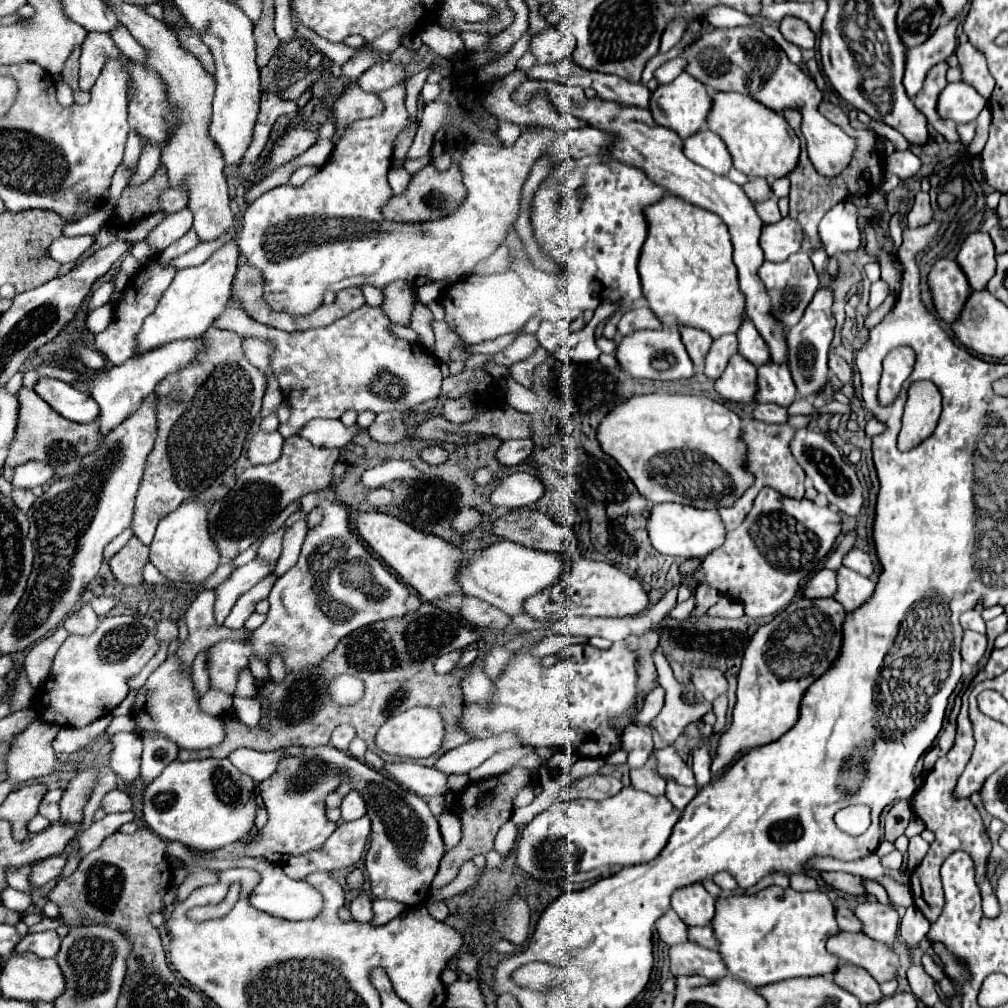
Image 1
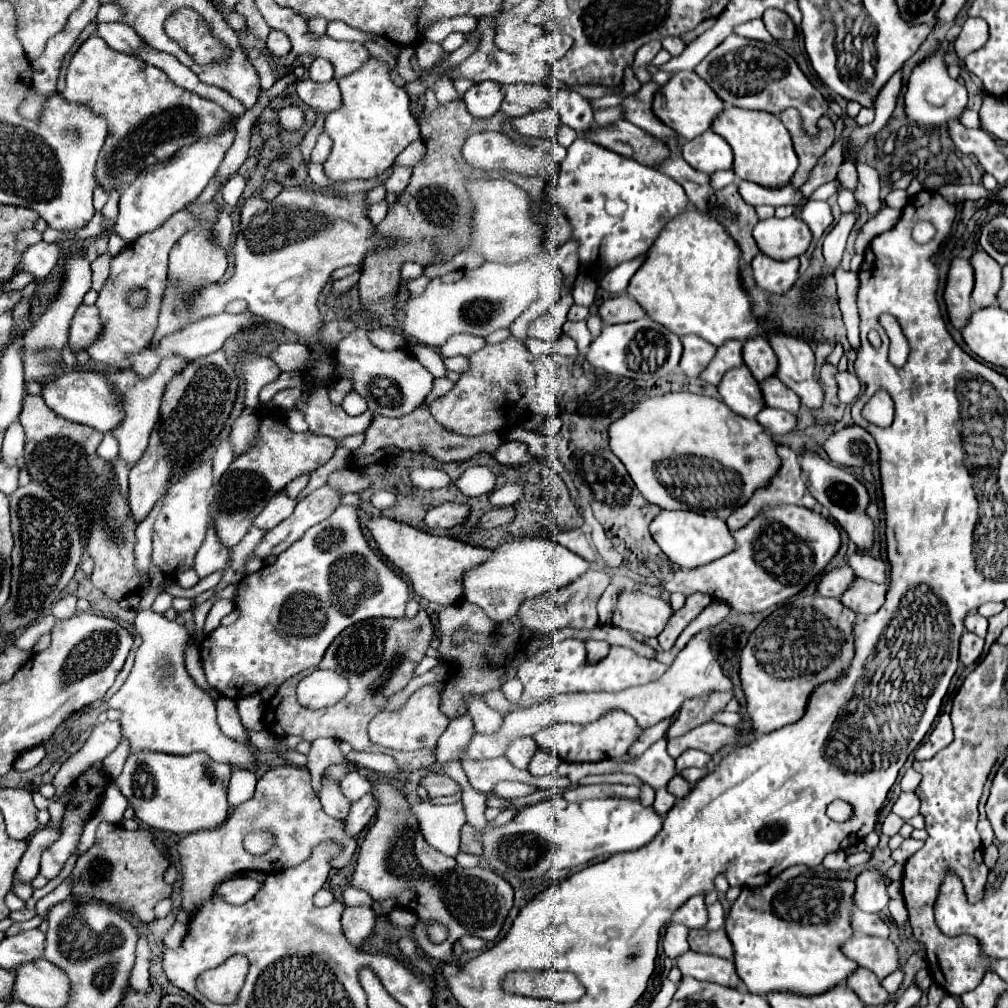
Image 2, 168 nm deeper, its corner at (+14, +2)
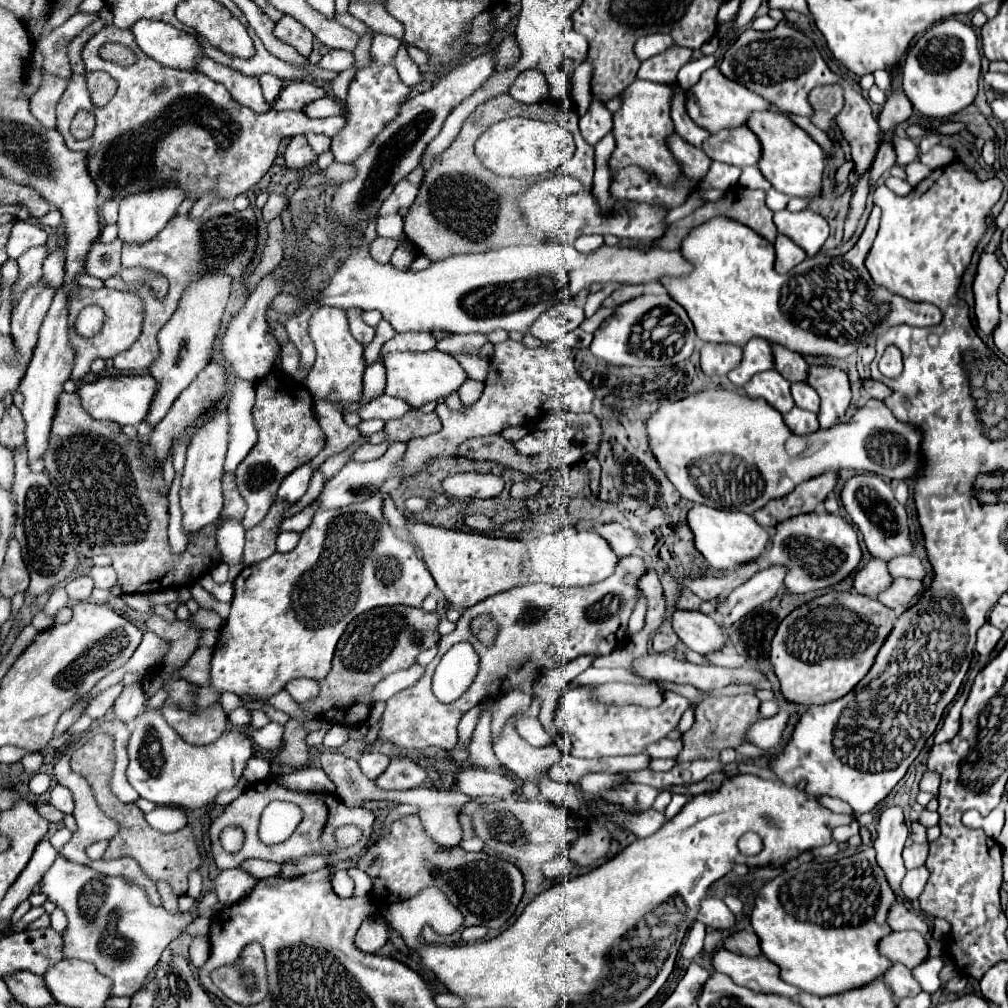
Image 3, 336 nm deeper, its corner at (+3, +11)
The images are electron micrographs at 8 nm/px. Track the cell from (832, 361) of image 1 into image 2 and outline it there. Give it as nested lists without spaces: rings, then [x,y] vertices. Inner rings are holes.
[[[846,371],[846,373],[838,373],[838,375],[836,375],[836,381],[838,381],[838,387],[840,387],[838,399],[840,399],[842,403],[852,405],[852,403],[858,399],[860,389],[862,389],[860,379],[858,379],[856,375],[852,375],[852,373]]]

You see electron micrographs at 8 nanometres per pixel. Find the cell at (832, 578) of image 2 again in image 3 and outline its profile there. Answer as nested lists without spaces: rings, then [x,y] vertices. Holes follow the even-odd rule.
[[[871,558],[861,570],[853,574],[853,588],[859,594],[865,594],[869,598],[875,598],[887,584],[891,584],[891,574],[887,572],[887,566],[879,558]]]

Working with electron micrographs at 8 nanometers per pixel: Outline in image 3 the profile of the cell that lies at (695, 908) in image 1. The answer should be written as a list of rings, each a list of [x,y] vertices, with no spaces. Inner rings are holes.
[[[703,898],[699,914],[697,914],[697,920],[703,922],[705,926],[723,928],[723,930],[729,930],[735,924],[733,912],[719,898]]]

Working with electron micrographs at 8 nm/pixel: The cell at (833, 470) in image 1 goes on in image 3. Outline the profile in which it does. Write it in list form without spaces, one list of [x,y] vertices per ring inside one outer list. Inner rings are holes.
[[[855,474],[849,480],[845,480],[839,500],[851,520],[857,524],[857,528],[863,534],[865,546],[871,552],[871,556],[881,560],[891,560],[901,554],[909,554],[913,550],[913,540],[909,532],[907,512],[901,504],[897,504],[891,486],[877,474]]]

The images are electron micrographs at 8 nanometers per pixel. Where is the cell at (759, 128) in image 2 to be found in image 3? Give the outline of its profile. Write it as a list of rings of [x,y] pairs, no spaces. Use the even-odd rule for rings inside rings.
[[[775,110],[753,112],[747,120],[747,128],[759,138],[761,144],[761,160],[757,162],[757,168],[773,184],[775,190],[787,196],[805,198],[815,198],[821,194],[821,184],[827,174],[825,152],[811,140],[811,136],[803,128],[799,128],[787,114]]]

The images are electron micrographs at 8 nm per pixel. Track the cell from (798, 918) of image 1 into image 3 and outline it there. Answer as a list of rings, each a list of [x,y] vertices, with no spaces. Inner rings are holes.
[[[873,848],[857,852],[841,860],[811,860],[795,870],[783,870],[777,878],[765,882],[755,898],[751,926],[759,936],[763,956],[779,966],[779,976],[815,996],[831,996],[851,988],[859,988],[879,976],[891,962],[877,952],[877,940],[891,932],[885,922],[889,906],[895,902],[883,870],[875,864]]]

